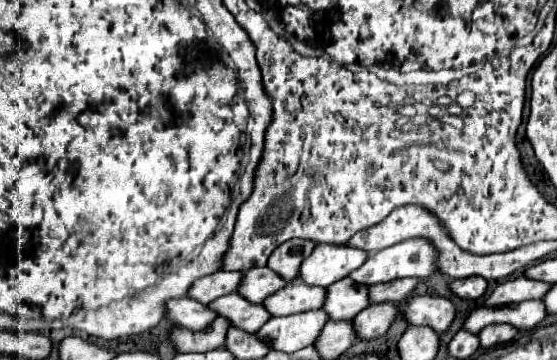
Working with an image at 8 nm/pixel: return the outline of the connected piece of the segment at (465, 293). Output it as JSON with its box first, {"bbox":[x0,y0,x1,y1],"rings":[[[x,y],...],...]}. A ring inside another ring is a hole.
{"bbox":[451,276,487,300],"rings":[[[469,276],[463,280],[455,280],[451,282],[451,290],[459,296],[459,298],[467,298],[467,300],[477,300],[485,294],[487,290],[487,280],[483,280],[481,276]]]}

